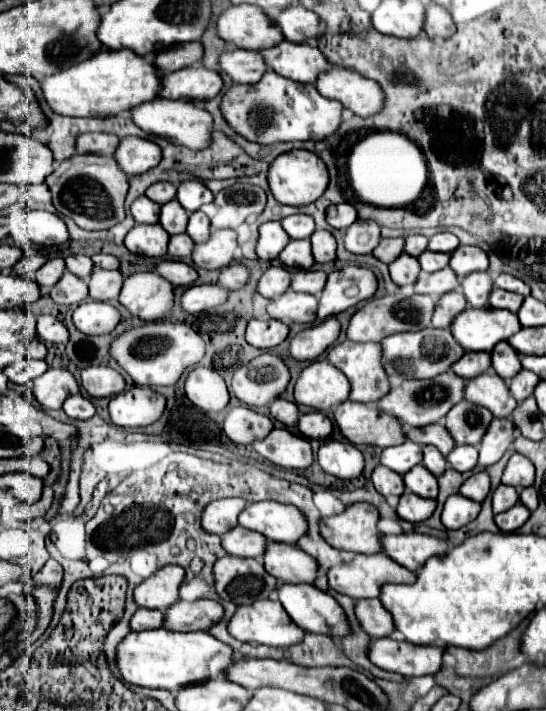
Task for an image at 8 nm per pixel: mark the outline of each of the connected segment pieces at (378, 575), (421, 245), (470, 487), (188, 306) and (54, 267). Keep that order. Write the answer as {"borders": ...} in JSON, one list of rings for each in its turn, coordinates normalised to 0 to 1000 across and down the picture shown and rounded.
{"borders":[[[[650,779],[643,790],[617,793],[599,805],[603,824],[632,838],[654,841],[687,841],[694,838],[698,821],[734,821],[756,819],[756,805],[727,796],[705,779]]],[[[745,332],[742,335],[742,357],[764,360],[782,349],[782,335],[778,332]]],[[[877,661],[877,664],[863,667],[863,669],[848,678],[848,684],[844,684],[841,692],[844,692],[852,700],[863,700],[863,703],[870,703],[870,706],[885,706],[888,698],[896,695],[896,669],[892,669],[892,664],[888,664],[888,661]]],[[[368,399],[368,402],[350,402],[335,411],[332,416],[332,433],[342,442],[361,442],[383,433],[401,430],[405,425],[412,425],[416,419],[416,408],[405,408],[397,399],[383,402],[383,399]]],[[[104,363],[104,366],[90,366],[86,371],[79,371],[79,374],[68,380],[64,394],[68,394],[71,405],[86,408],[86,405],[93,405],[93,402],[112,391],[115,383],[119,383],[119,368],[115,368],[112,363]]]]}

